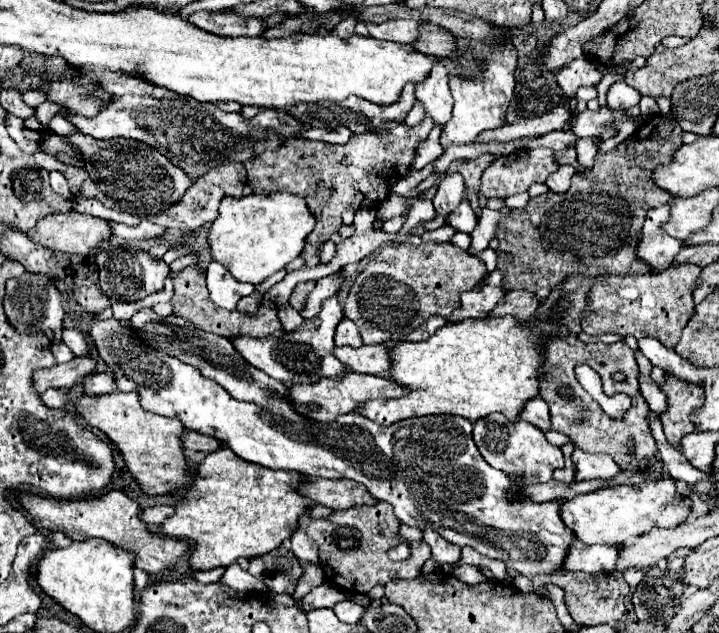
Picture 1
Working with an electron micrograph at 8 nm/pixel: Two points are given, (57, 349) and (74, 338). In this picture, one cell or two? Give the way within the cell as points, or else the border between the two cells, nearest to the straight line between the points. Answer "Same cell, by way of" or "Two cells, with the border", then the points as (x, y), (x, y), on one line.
Two cells, with the border (61, 341), (64, 342), (66, 346), (68, 346), (68, 348), (72, 351), (72, 354), (74, 354), (75, 357)

